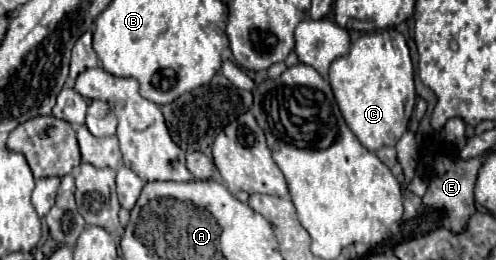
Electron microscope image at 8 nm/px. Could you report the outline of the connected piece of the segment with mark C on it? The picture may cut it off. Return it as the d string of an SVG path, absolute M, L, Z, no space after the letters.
M378 30L360 36L348 56L342 56L330 66L330 86L334 90L338 108L354 132L370 152L382 146L394 146L406 132L404 104L414 94L414 70L406 40L396 30Z

